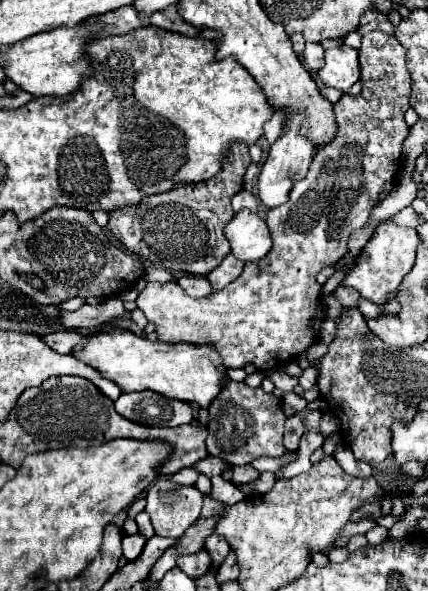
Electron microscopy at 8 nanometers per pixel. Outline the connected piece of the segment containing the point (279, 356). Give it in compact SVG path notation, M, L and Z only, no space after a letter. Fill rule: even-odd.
M373 30L369 34L363 36L363 44L359 48L359 64L361 64L361 92L357 96L351 96L351 94L343 94L339 98L339 102L333 104L333 112L335 112L335 122L337 122L337 134L331 142L323 144L317 148L317 154L309 166L309 172L303 180L299 180L291 192L289 192L289 202L283 204L283 206L275 206L267 212L267 226L271 230L271 238L273 238L273 248L269 250L269 254L265 258L261 258L259 262L247 262L241 276L229 284L227 288L219 290L219 292L213 292L211 296L205 296L205 298L191 298L183 292L183 288L177 284L177 282L169 282L169 284L161 284L161 282L147 282L145 290L137 296L137 308L143 310L143 314L149 318L149 322L153 322L157 326L157 336L161 342L171 342L171 344L177 344L177 342L189 342L189 344L213 344L219 352L221 352L221 358L223 358L223 364L227 368L245 368L247 364L255 364L257 370L261 372L269 372L269 370L275 370L279 368L283 362L291 362L293 358L297 358L301 352L305 352L311 344L315 344L315 340L319 338L319 328L321 328L321 322L325 320L325 304L323 304L323 298L321 298L321 286L317 284L317 272L325 266L335 266L337 262L341 262L347 252L349 252L349 236L365 226L369 226L369 220L371 220L371 212L375 206L379 206L379 200L383 194L391 194L391 190L395 188L395 182L397 182L397 172L401 170L403 166L403 140L407 138L407 132L409 132L409 126L405 124L405 110L409 108L409 94L411 94L411 76L407 72L407 66L405 66L405 48L397 42L395 36L391 34L385 34L381 30Z

